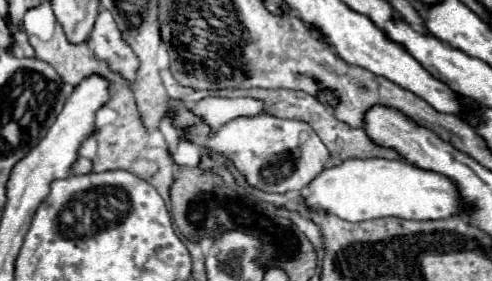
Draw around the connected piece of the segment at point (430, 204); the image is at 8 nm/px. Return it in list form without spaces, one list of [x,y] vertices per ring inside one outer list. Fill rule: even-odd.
[[[345,160],[331,164],[315,182],[309,184],[311,194],[305,198],[307,206],[321,206],[323,210],[347,220],[363,222],[375,218],[405,218],[405,220],[439,220],[461,212],[461,198],[455,184],[437,172],[421,170],[405,160]]]

